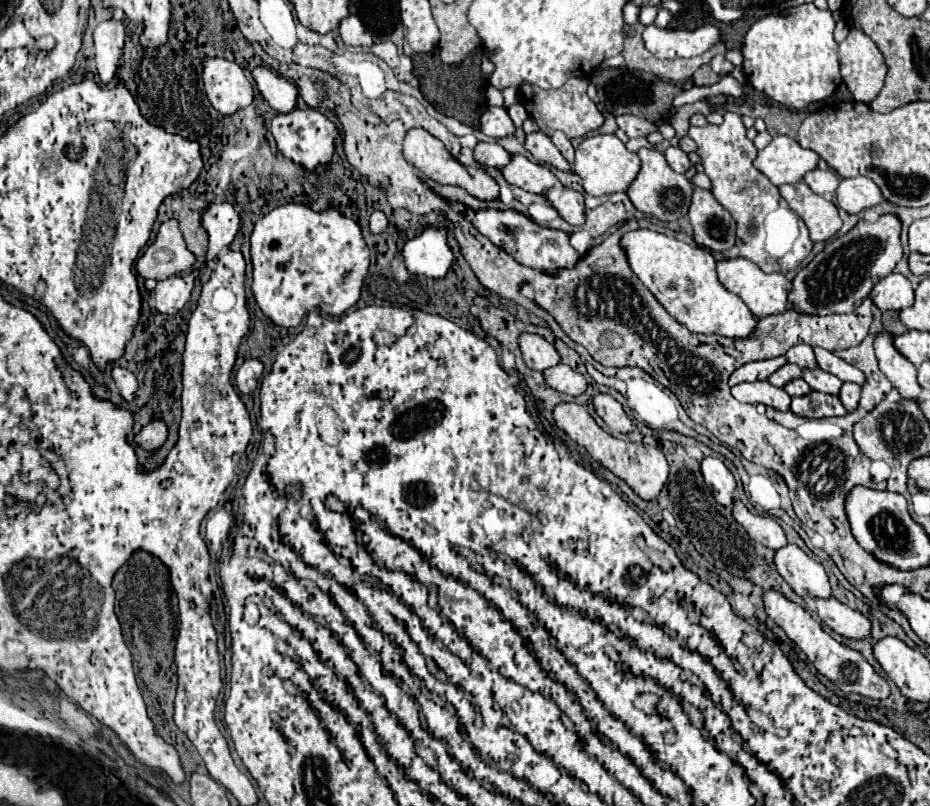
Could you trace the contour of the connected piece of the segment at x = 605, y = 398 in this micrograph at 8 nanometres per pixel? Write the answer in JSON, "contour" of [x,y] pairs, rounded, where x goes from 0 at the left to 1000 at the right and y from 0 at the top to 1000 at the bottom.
{"contour":[[[643,488],[639,493],[639,507],[660,537],[677,537],[677,535],[682,535],[682,525],[673,515],[671,505],[658,490]]]}

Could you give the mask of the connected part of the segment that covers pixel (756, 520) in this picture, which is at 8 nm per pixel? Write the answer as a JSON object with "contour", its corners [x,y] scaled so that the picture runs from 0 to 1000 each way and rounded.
{"contour":[[[796,619],[789,622],[789,641],[811,671],[815,671],[815,674],[819,674],[832,684],[847,676],[847,669],[832,641],[806,636]]]}

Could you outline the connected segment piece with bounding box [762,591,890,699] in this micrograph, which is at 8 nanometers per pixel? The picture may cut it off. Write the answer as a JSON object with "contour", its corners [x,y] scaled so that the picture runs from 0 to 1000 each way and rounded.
{"contour":[[[822,733],[819,736],[819,746],[822,746],[822,756],[824,763],[843,780],[843,785],[867,810],[867,815],[873,820],[873,825],[890,842],[895,842],[908,860],[925,860],[929,865],[938,865],[938,867],[953,867],[957,862],[957,850],[955,845],[944,837],[938,825],[927,815],[927,810],[901,798],[899,793],[895,793],[884,775],[873,768],[873,763],[869,758],[865,758],[858,748],[847,746],[841,736],[837,733]]]}

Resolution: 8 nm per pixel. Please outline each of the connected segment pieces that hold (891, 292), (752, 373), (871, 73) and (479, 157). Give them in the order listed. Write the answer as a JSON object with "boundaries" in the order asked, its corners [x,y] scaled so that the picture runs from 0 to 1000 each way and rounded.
{"boundaries":[[[[957,339],[955,344],[946,346],[940,354],[935,371],[946,386],[955,386],[955,383],[968,386],[968,383],[974,383],[976,378],[981,378],[983,359],[972,341]]],[[[832,443],[832,445],[819,445],[819,448],[806,448],[798,455],[794,455],[785,465],[785,480],[798,473],[813,473],[813,470],[826,470],[837,455],[845,450],[845,443]]],[[[916,33],[903,53],[903,91],[920,125],[935,128],[953,98],[953,78],[942,53],[929,38]]],[[[514,177],[510,185],[510,197],[520,207],[542,210],[548,202],[551,192],[535,177]]]]}

